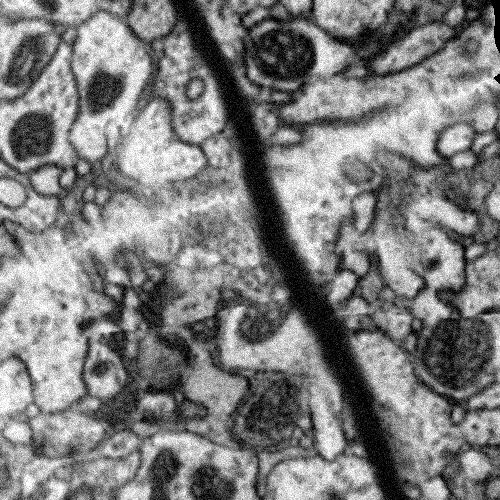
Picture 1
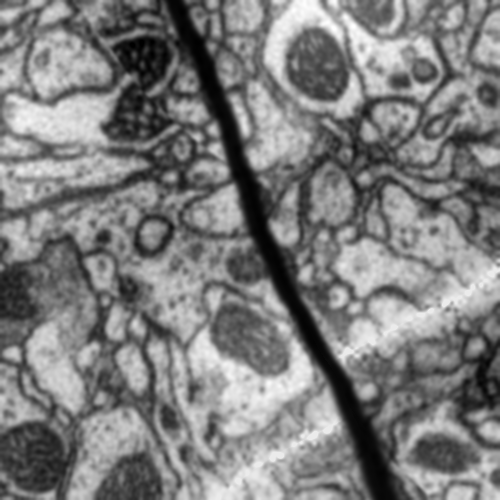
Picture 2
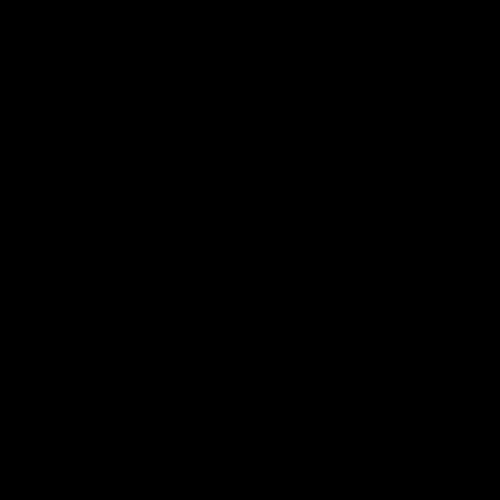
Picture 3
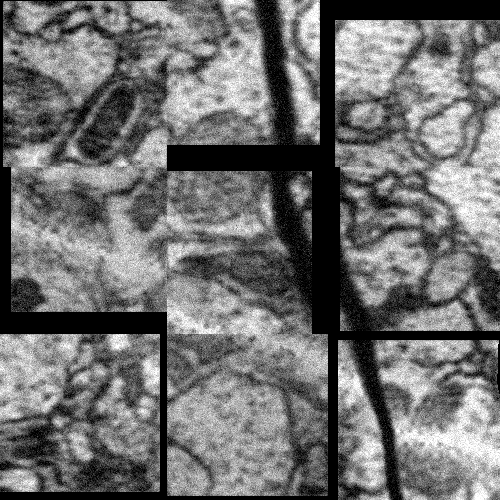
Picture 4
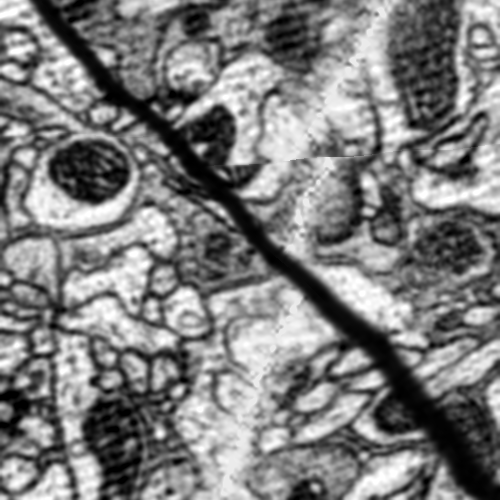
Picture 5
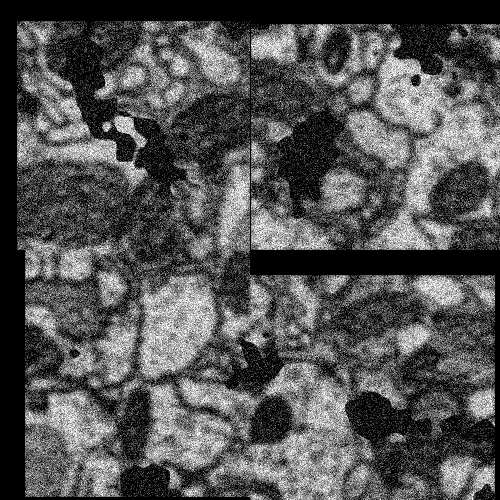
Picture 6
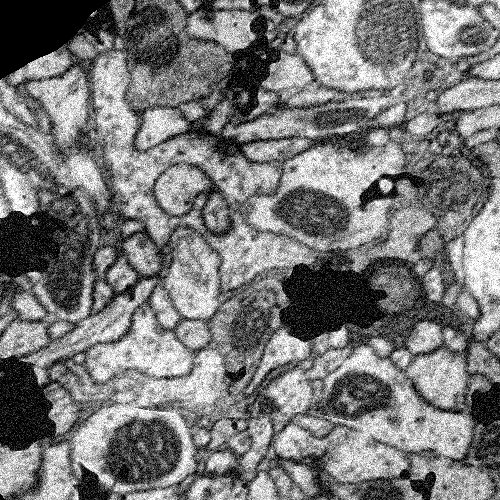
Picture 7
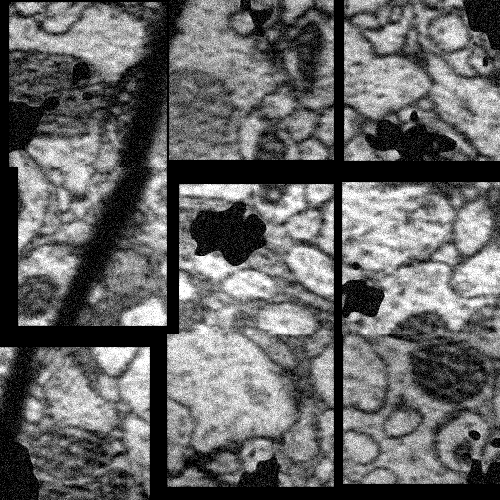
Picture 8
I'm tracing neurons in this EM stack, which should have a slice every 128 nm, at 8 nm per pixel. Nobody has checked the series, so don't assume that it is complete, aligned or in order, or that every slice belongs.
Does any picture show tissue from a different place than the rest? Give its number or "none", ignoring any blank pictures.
none

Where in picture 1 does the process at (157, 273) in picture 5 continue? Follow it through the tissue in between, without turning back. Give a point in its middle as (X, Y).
(215, 150)

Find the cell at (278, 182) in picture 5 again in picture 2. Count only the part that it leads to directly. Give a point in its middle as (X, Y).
(366, 264)

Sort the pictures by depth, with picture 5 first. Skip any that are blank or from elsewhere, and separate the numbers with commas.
5, 7, 2, 1, 4, 8, 6

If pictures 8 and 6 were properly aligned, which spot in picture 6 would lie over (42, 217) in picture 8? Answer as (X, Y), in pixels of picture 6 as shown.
(276, 331)

